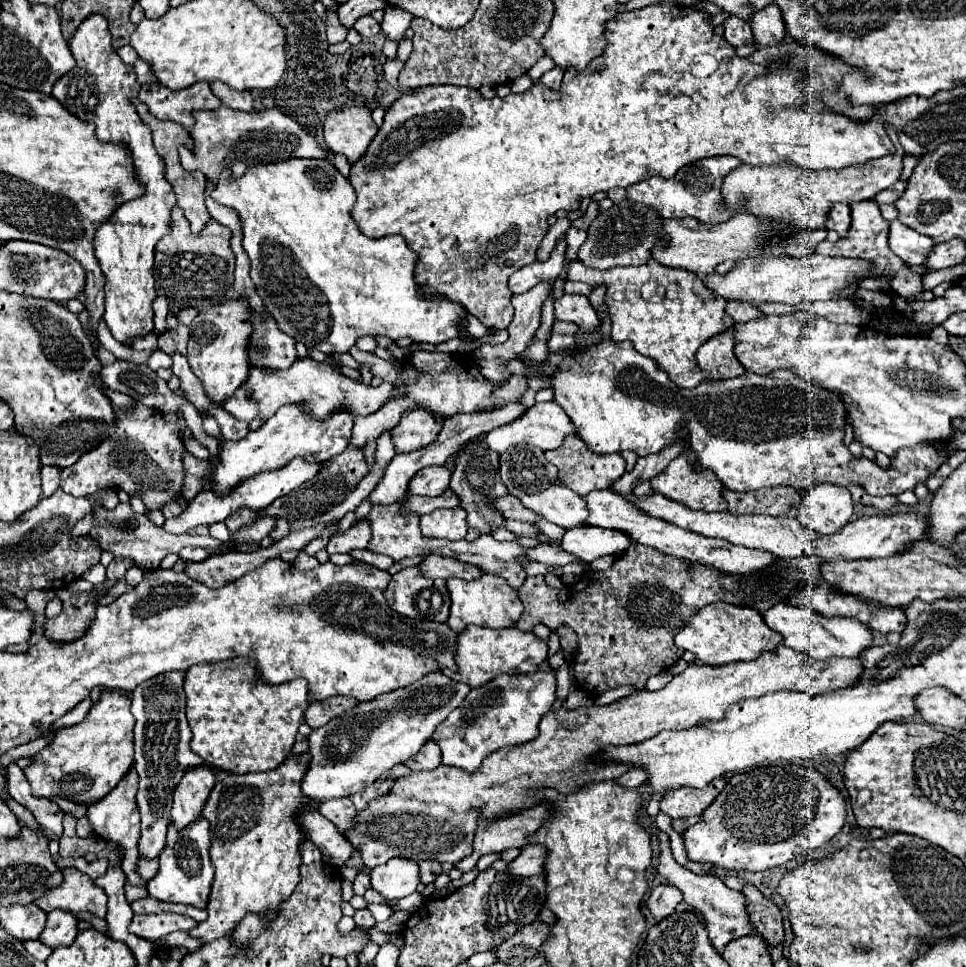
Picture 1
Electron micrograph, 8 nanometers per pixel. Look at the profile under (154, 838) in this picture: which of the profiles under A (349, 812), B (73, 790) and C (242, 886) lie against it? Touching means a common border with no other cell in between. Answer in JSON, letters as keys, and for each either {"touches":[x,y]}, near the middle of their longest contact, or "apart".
{"A":"apart","B":{"touches":[132,731]},"C":"apart"}

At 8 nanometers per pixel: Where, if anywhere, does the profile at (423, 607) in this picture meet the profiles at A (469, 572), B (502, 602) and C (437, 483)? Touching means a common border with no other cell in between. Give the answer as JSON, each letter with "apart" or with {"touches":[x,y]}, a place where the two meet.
{"A":{"touches":[428,577]},"B":{"touches":[449,600]},"C":"apart"}

